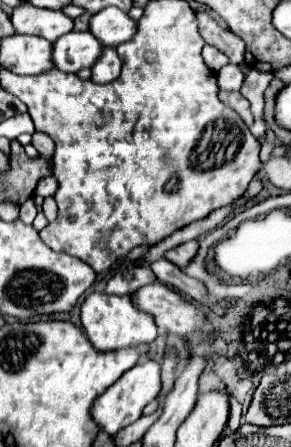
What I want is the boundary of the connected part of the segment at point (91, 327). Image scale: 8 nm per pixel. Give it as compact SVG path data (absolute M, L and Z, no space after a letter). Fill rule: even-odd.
M90 293L80 307L80 321L88 341L100 351L114 351L122 347L136 347L136 345L150 345L156 339L156 325L152 315L134 309L130 299L106 293Z

